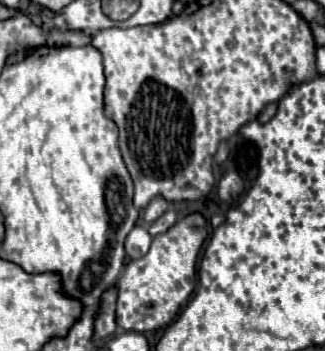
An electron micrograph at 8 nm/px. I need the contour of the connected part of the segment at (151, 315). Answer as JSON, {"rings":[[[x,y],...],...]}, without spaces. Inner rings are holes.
{"rings":[[[187,214],[177,220],[165,234],[157,234],[143,258],[129,260],[119,278],[117,324],[123,330],[155,330],[169,324],[181,304],[195,288],[195,264],[201,244],[207,238],[207,220],[199,214]]]}

